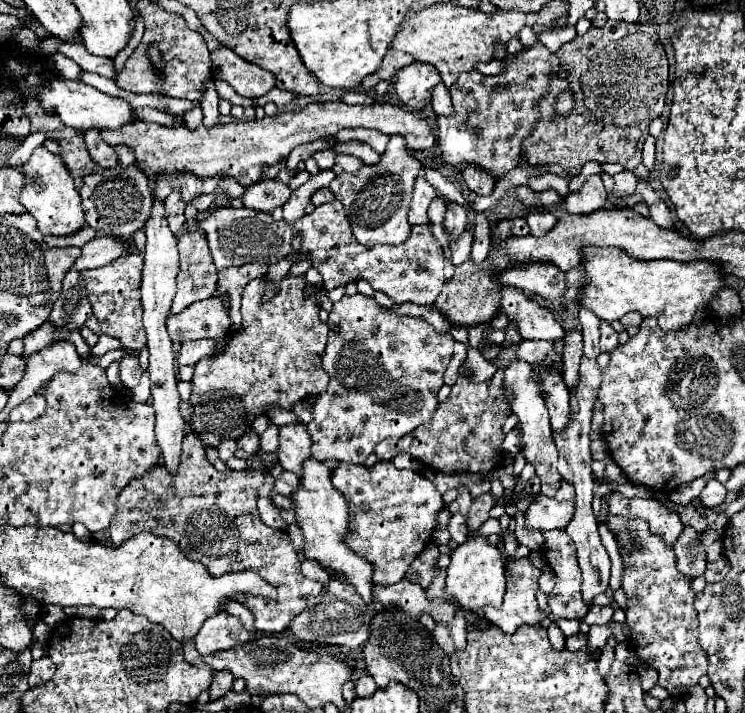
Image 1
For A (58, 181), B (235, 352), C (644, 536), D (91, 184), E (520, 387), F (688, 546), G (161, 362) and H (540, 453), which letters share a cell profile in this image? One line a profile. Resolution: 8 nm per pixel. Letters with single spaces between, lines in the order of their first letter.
A
B
C
D
E H
F
G

